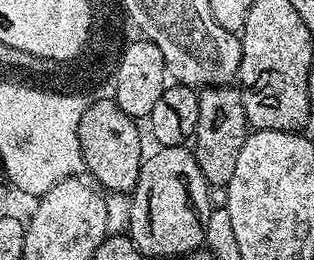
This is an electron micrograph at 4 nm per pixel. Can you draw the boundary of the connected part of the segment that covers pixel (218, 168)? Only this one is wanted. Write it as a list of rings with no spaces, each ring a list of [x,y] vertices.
[[[235,85],[205,86],[199,91],[199,96],[198,128],[194,135],[198,168],[202,168],[202,176],[206,176],[209,187],[224,188],[227,187],[230,176],[234,176],[242,144],[246,144],[250,133],[246,104],[242,104],[242,96]]]

